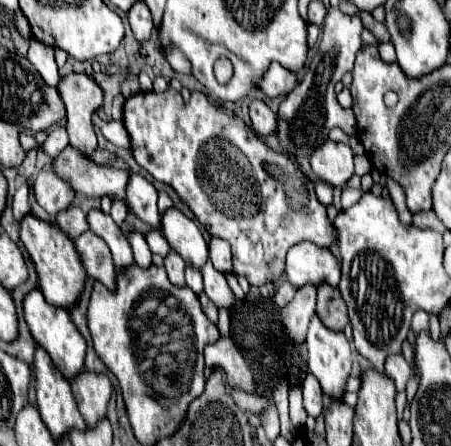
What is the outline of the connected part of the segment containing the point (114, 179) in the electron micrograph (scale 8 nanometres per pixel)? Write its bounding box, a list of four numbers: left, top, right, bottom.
[54,146,128,208]

